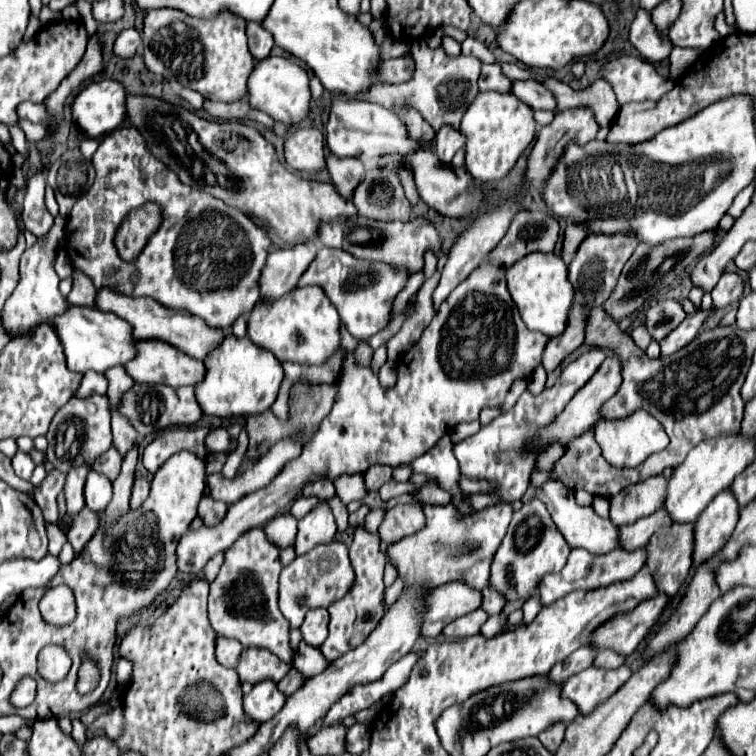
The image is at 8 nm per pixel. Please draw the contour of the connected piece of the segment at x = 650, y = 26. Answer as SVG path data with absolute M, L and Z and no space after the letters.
M639 10L629 32L631 44L641 52L641 56L647 62L661 62L669 58L671 50L675 48L669 38L663 38L657 30L657 26L651 20L651 14L645 10Z

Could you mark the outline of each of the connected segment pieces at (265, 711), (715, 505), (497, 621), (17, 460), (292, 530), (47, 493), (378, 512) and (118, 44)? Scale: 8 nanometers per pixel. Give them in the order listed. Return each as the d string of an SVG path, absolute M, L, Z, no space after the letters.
M259 682L243 700L245 716L263 724L273 718L285 704L285 696L277 690L275 682Z
M723 490L713 498L713 502L703 510L703 514L693 524L693 562L701 564L713 558L721 544L733 534L733 526L739 518L739 506L733 502L733 494Z
M504 613L496 614L495 616L489 617L489 619L482 625L480 633L485 638L492 638L502 628L508 624L508 617Z
M17 452L17 454L13 456L13 470L15 470L15 474L17 474L19 478L29 480L33 468L35 468L35 464L33 464L33 460L29 458L29 454L25 454L25 452Z
M279 514L275 520L265 524L265 534L269 540L275 542L279 550L285 550L295 542L297 520L291 514Z
M51 470L47 472L45 480L35 488L35 502L41 508L43 516L47 522L59 522L59 510L57 510L57 496L63 492L63 484L65 484L65 476L59 470Z
M385 508L371 509L364 520L365 529L370 533L376 533L378 530L377 528L383 521L385 512L386 512Z
M129 28L129 30L123 30L117 40L115 40L115 46L113 46L113 54L119 56L119 58L133 58L135 56L135 50L141 42L141 36L135 28Z

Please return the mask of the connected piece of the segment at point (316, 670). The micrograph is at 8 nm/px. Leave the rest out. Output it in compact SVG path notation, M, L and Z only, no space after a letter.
M305 642L299 644L299 648L295 650L293 654L293 660L291 660L291 666L301 672L305 678L309 676L315 676L315 674L321 674L321 670L325 670L325 666L329 666L325 662L325 658L321 658L321 652L319 648L313 648Z

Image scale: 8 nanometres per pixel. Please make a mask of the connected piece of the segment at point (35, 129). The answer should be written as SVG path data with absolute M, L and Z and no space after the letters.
M21 121L18 122L18 125L19 128L24 131L27 140L31 143L42 140L49 132L51 132L51 126L47 126L46 124L34 124L29 121Z

